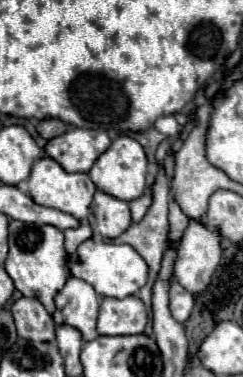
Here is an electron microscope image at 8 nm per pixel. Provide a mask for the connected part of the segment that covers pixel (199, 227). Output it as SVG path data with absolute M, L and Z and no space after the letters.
M190 221L188 229L184 231L184 237L178 247L176 263L174 263L174 277L178 283L182 283L184 289L188 289L192 295L200 295L208 285L210 279L218 267L220 261L220 235L210 231L202 221Z

